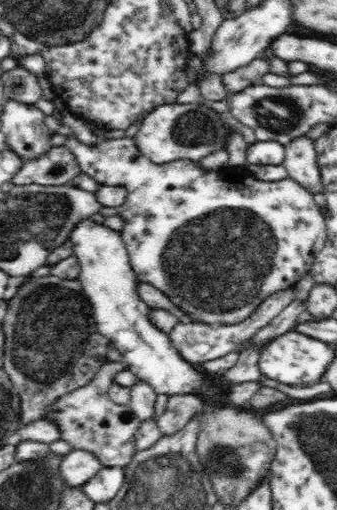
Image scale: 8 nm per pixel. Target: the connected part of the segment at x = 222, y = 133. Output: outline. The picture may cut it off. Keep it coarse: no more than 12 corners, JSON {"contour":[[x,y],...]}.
{"contour":[[197,102],[159,105],[133,139],[156,165],[199,162],[234,129]]}

